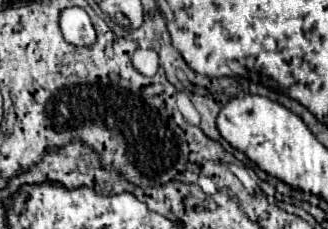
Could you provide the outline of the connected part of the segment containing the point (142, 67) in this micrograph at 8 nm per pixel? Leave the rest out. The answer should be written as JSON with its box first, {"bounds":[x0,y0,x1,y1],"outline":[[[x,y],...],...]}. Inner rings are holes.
{"bounds":[132,48,159,76],"outline":[[[139,48],[132,56],[132,64],[137,72],[141,72],[143,76],[155,76],[157,68],[159,68],[159,56],[155,50],[143,50]]]}

